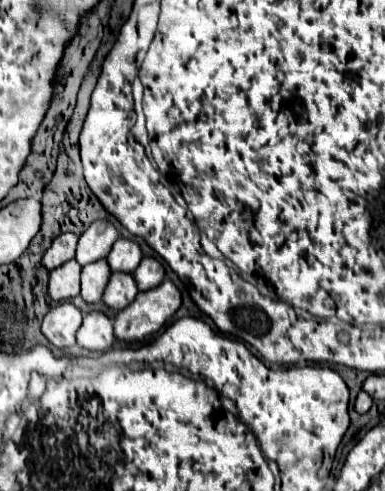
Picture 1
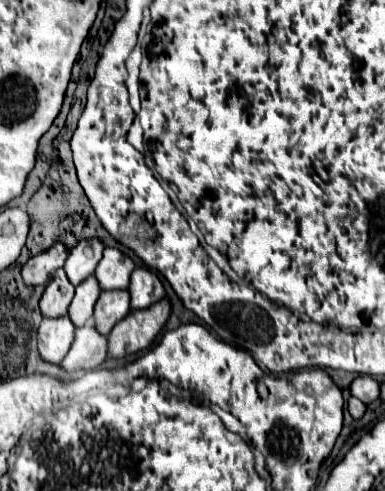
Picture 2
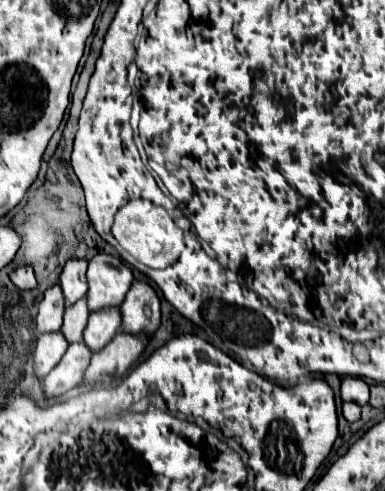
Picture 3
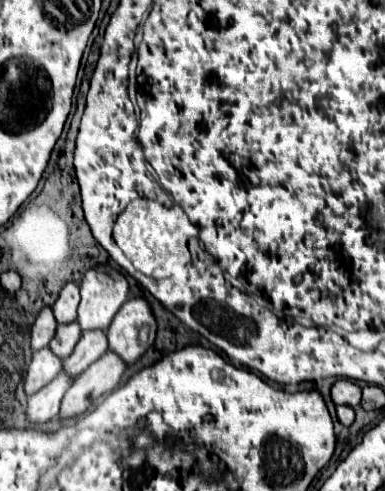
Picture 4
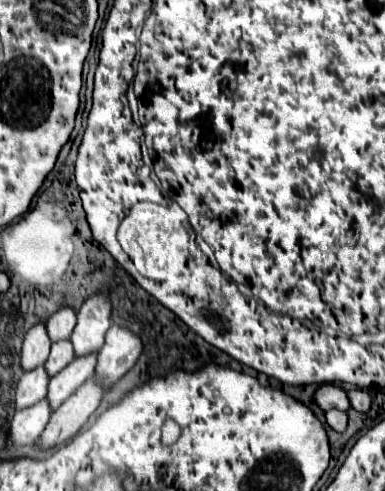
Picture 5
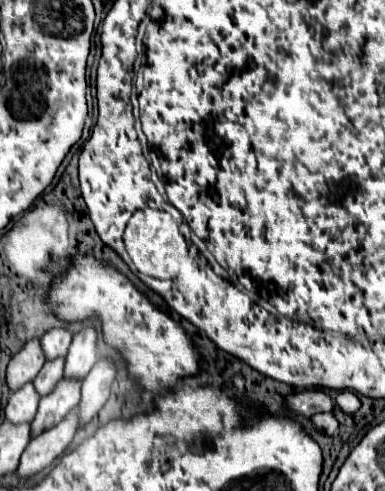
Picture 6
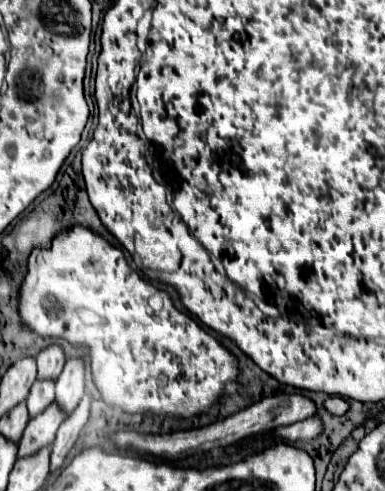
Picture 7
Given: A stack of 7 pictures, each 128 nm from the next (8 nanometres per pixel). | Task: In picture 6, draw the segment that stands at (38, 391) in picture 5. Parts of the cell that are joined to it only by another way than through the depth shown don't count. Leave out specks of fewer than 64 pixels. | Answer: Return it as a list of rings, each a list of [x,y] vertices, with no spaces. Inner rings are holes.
[[[28,382],[22,388],[18,388],[6,406],[6,420],[18,424],[18,422],[30,422],[36,416],[40,404],[40,394],[36,392],[34,384]]]

